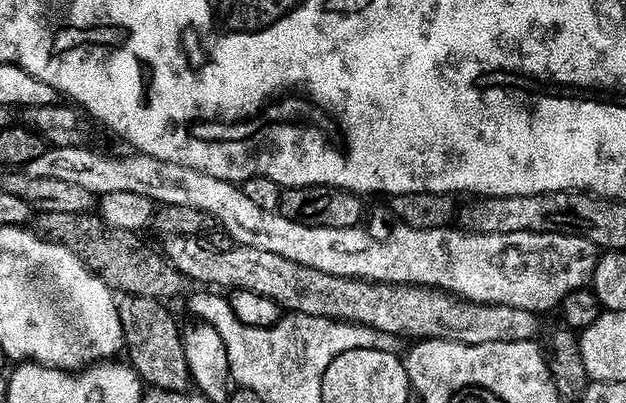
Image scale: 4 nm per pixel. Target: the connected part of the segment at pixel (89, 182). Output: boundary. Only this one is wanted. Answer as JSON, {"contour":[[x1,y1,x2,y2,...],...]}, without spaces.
{"contour":[[92,147,45,148,42,159,34,159,34,163,26,166,26,176,31,181,58,179,65,183,75,183,78,187,86,187,86,191,101,198,106,195,118,195,118,191,126,191,129,195,146,195,146,199,155,201,160,207,169,205,194,207,194,211,206,211,206,215,213,217,217,226,236,245,256,247,258,251,270,251,273,255,280,255,282,259,290,259,290,263,312,267,314,271,326,271,326,275,355,277,358,281,370,281,377,285,422,285,425,289,442,289,459,300,472,301,475,305,505,305,543,315,551,309,552,312,559,310,566,295,574,295,574,291,589,288,596,275,596,264,600,262,602,256,601,250,597,249,594,243,586,239,568,237,564,233,482,235,465,231,463,228,456,229,457,227,418,231,409,225,397,224,396,229,390,230,385,237,375,237,374,234,367,233,364,227,354,229,306,227,302,223,286,219,279,212,262,211,244,194,239,184,231,181,214,179,214,175,206,175,202,171,194,171,178,163,166,163,162,159,143,155,107,157,106,154,95,153,94,150]]}

